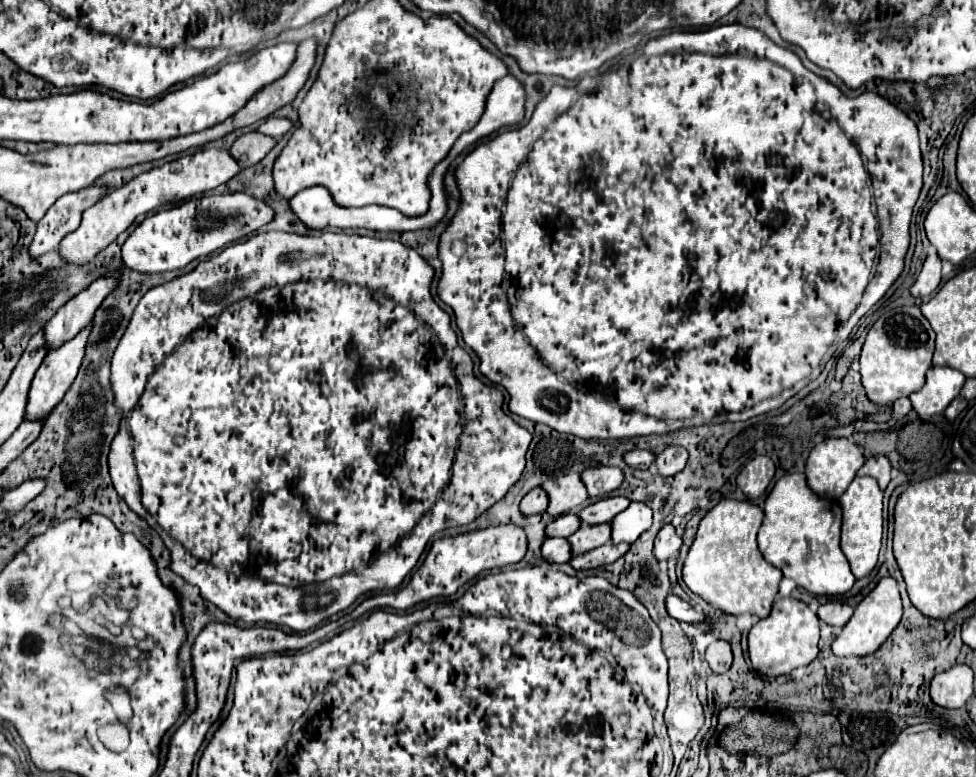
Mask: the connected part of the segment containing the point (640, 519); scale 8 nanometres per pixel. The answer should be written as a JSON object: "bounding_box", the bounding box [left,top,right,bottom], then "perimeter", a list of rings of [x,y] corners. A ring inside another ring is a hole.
{"bounding_box":[612,502,652,544],"perimeter":[[[632,502],[612,520],[612,542],[632,544],[652,524],[652,510],[642,502]]]}

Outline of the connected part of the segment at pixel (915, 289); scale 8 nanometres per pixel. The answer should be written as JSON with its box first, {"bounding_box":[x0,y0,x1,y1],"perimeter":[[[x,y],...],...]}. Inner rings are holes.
{"bounding_box":[910,250,942,298],"perimeter":[[[930,250],[928,258],[924,260],[924,266],[922,266],[922,272],[920,272],[918,280],[910,288],[910,294],[916,296],[916,298],[930,296],[942,282],[942,274],[940,272],[942,272],[942,262],[940,262],[938,254],[934,250]]]}

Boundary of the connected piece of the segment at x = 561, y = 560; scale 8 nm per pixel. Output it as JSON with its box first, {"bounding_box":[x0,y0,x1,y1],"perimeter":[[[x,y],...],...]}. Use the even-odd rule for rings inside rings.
{"bounding_box":[542,538,572,564],"perimeter":[[[546,538],[542,544],[542,556],[554,564],[566,564],[572,558],[572,548],[568,546],[566,538]]]}

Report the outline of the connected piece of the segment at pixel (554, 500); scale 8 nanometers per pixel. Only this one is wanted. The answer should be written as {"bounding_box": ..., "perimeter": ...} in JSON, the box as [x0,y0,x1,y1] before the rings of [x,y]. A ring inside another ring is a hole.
{"bounding_box":[542,472,588,516],"perimeter":[[[576,472],[548,480],[542,484],[542,488],[548,492],[548,498],[550,498],[550,506],[546,510],[550,516],[566,514],[588,498],[588,490],[584,482],[580,482],[580,474]]]}

